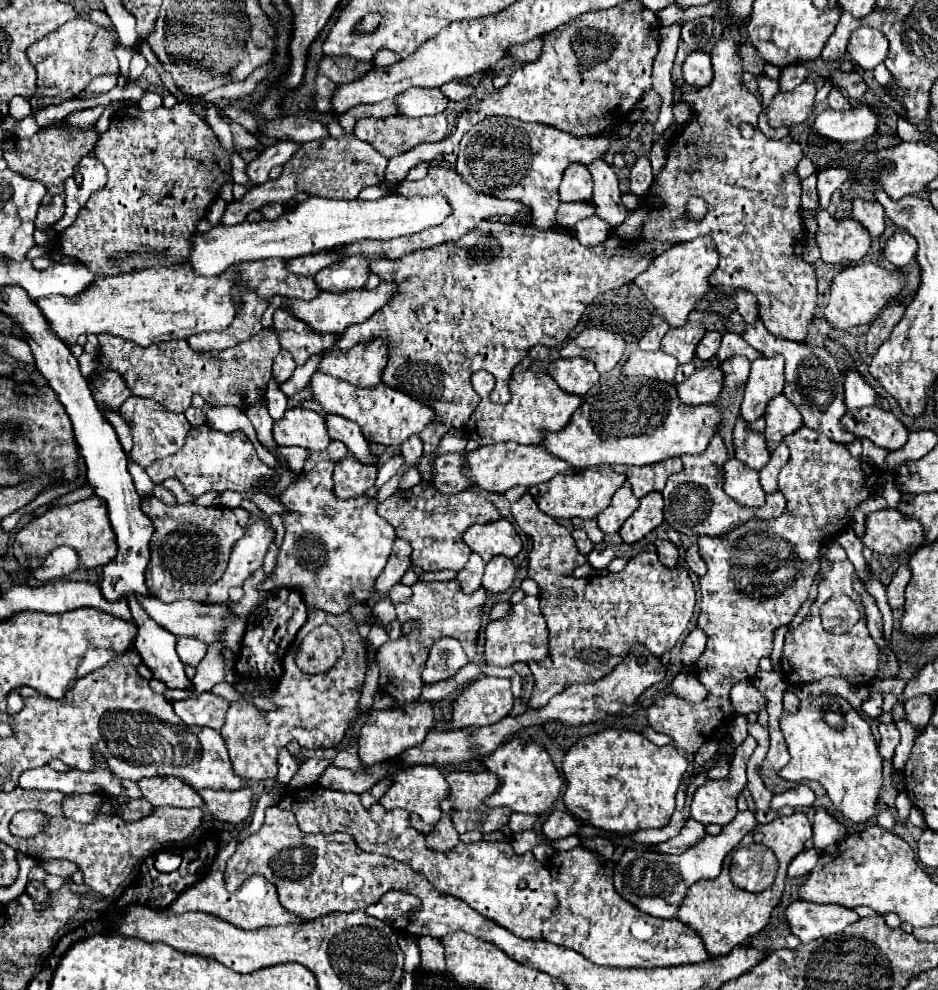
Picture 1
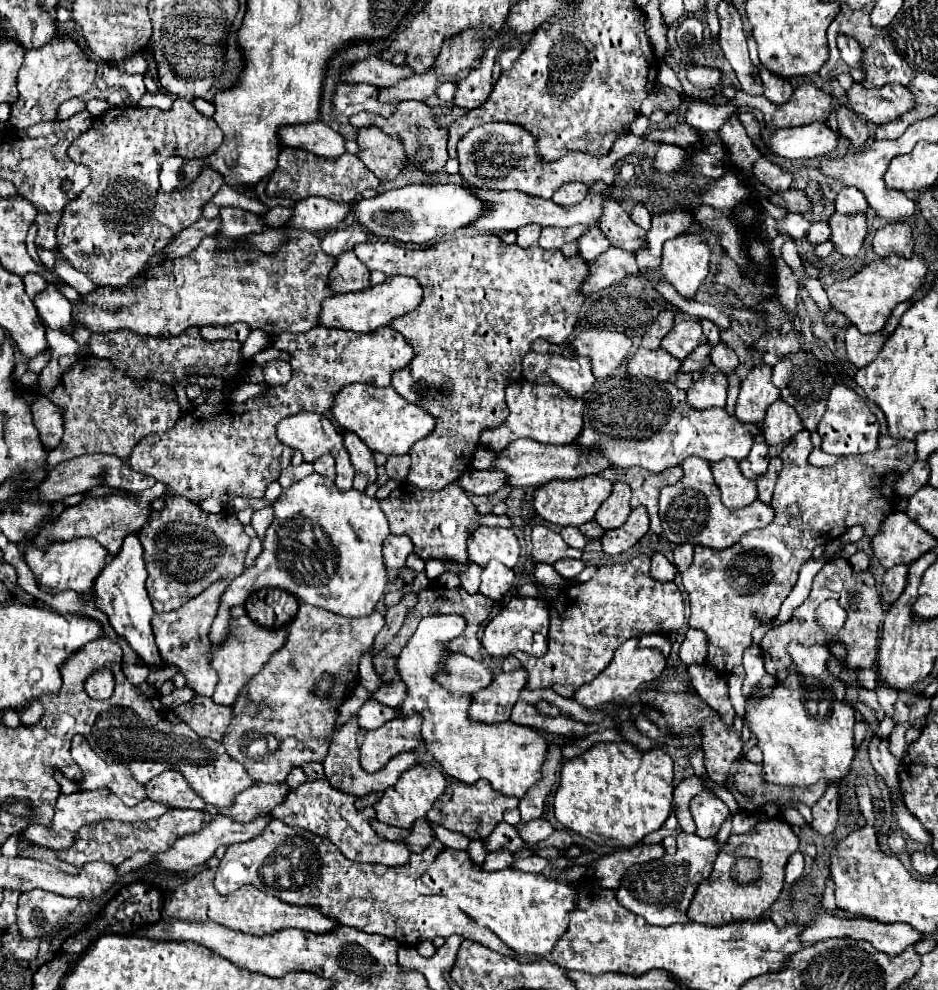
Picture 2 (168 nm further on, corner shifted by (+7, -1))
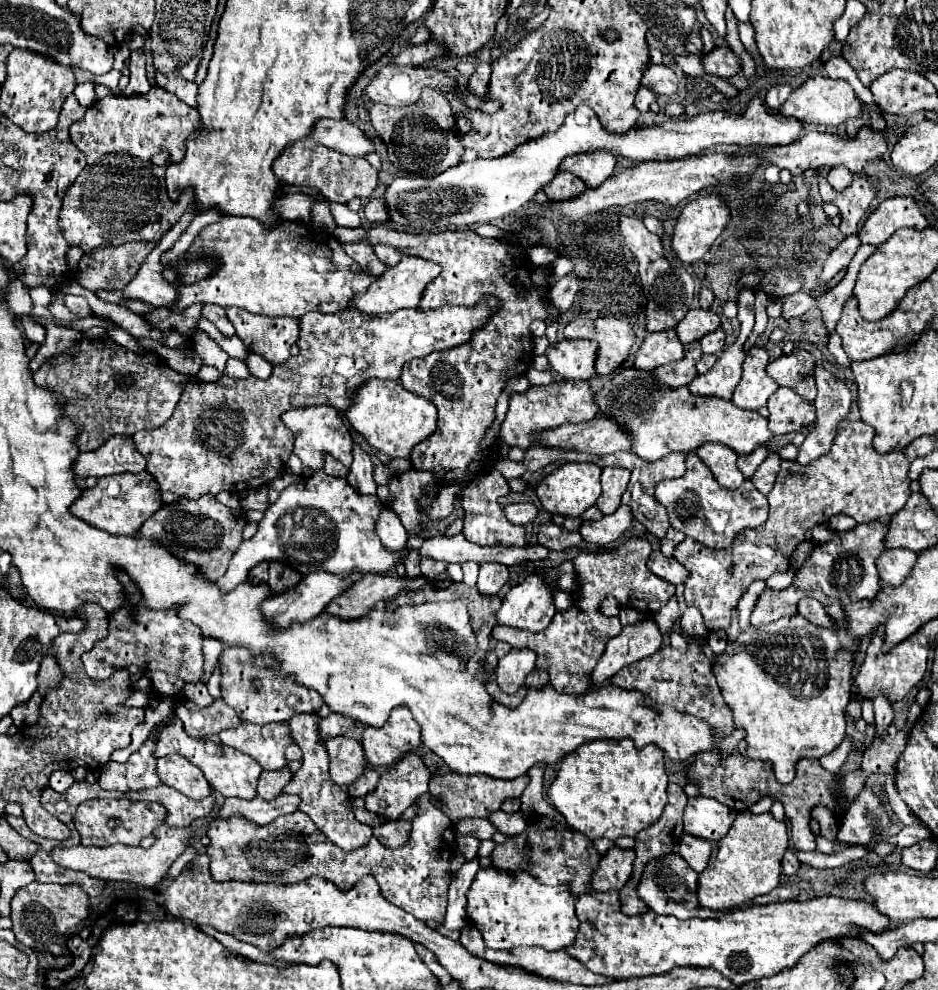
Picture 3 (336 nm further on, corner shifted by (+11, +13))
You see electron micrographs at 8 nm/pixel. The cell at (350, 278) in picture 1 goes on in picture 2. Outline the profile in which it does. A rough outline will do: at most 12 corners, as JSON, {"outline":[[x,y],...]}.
{"outline":[[353,251],[337,257],[329,277],[335,293],[365,291],[371,271]]}

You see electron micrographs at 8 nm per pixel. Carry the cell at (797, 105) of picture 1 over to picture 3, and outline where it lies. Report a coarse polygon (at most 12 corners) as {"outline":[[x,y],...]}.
{"outline":[[815,75],[781,105],[803,123],[839,125],[861,113],[847,81]]}

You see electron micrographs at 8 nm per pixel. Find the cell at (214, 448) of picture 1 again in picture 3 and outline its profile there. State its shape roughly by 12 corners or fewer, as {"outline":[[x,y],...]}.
{"outline":[[497,309],[299,317],[269,379],[189,381],[165,425],[133,435],[161,491],[267,485],[281,413],[347,409],[465,343]]}

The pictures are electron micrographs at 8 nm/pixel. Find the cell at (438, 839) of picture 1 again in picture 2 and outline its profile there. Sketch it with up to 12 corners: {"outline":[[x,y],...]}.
{"outline":[[423,819],[403,839],[411,853],[427,849],[435,835]]}

